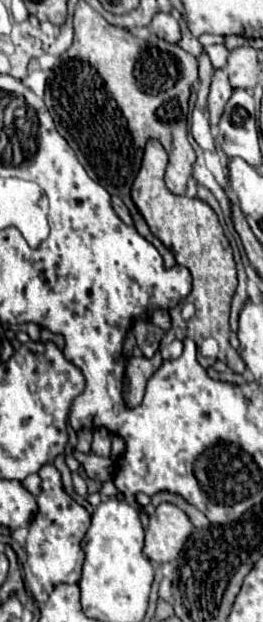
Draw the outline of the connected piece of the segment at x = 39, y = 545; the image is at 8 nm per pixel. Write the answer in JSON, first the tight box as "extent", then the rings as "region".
{"extent":[23,465,91,605],"region":[[[45,465],[45,469],[41,469],[39,475],[43,479],[43,489],[41,495],[37,497],[39,511],[29,527],[29,537],[25,545],[27,561],[23,565],[23,573],[25,573],[25,583],[31,589],[31,597],[35,599],[37,605],[43,605],[57,583],[79,583],[85,559],[81,543],[89,529],[91,519],[85,507],[77,505],[63,491],[59,471],[53,465]]]}

